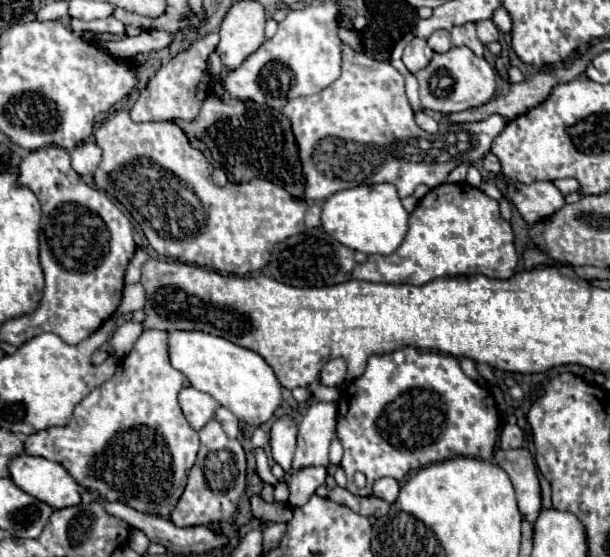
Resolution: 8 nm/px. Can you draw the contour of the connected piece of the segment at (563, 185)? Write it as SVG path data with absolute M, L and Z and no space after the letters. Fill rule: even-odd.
M555 179L553 185L555 185L563 195L569 195L569 193L579 191L579 183L577 183L575 179Z

